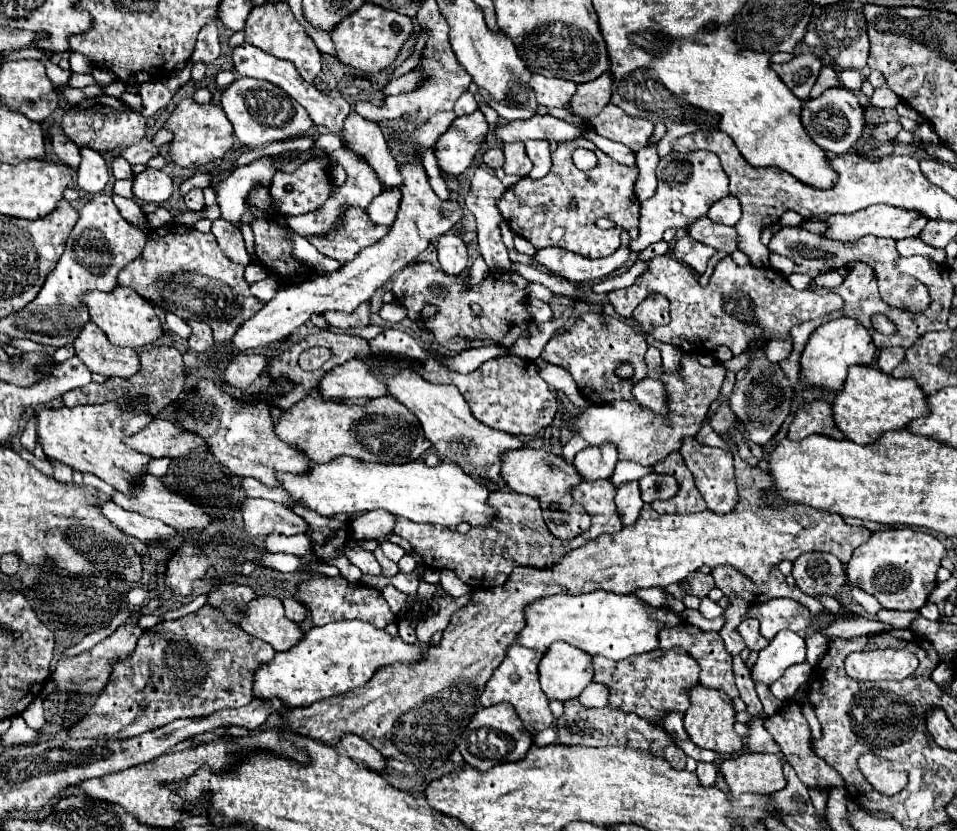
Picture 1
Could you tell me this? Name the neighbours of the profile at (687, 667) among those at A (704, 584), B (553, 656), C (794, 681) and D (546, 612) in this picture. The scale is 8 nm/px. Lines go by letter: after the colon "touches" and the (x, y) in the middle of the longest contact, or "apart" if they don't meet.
A: apart
B: touches (593, 668)
C: apart
D: touches (625, 658)

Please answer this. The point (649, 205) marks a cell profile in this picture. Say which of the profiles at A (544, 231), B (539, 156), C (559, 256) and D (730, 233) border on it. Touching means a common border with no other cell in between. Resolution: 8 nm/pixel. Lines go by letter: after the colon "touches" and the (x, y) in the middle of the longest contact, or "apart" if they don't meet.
A: touches (638, 214)
B: apart
C: touches (627, 246)
D: touches (693, 221)

